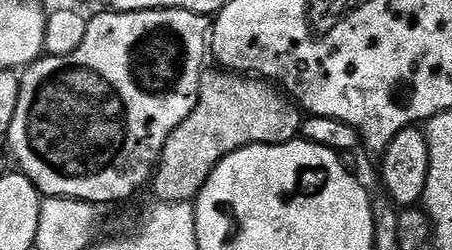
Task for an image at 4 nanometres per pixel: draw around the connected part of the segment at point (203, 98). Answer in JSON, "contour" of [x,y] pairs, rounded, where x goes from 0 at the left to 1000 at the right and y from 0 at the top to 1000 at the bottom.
{"contour":[[[500,276],[473,280],[451,280],[440,328],[440,412],[427,452],[418,452],[418,468],[409,468],[409,484],[400,484],[400,500],[383,516],[374,564],[365,564],[361,620],[338,704],[345,800],[363,812],[420,812],[438,784],[440,760],[449,752],[476,664],[507,612],[562,572],[642,572],[664,536],[673,448],[615,344],[546,292]]]}

